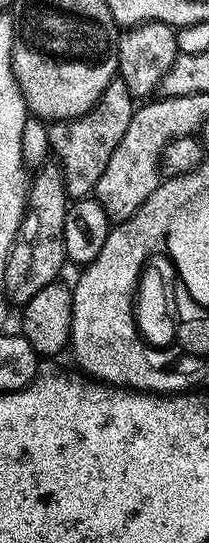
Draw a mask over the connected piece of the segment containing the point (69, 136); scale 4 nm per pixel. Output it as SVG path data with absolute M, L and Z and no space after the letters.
M118 76L107 84L103 96L99 96L97 103L86 114L48 123L49 148L59 158L60 168L65 173L65 191L70 199L87 198L96 191L119 140L123 140L123 135L127 133L127 124L131 124L134 109L135 99L127 84Z

